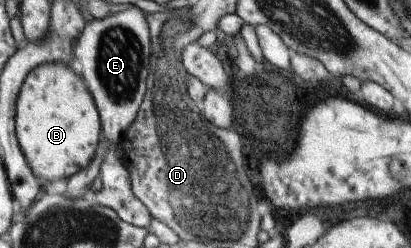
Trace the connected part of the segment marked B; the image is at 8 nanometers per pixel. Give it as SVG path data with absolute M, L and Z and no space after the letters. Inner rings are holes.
M48 62L35 67L18 93L17 136L24 155L33 172L42 181L56 181L73 175L91 165L103 137L103 119L95 96L88 89L86 80L64 62Z

